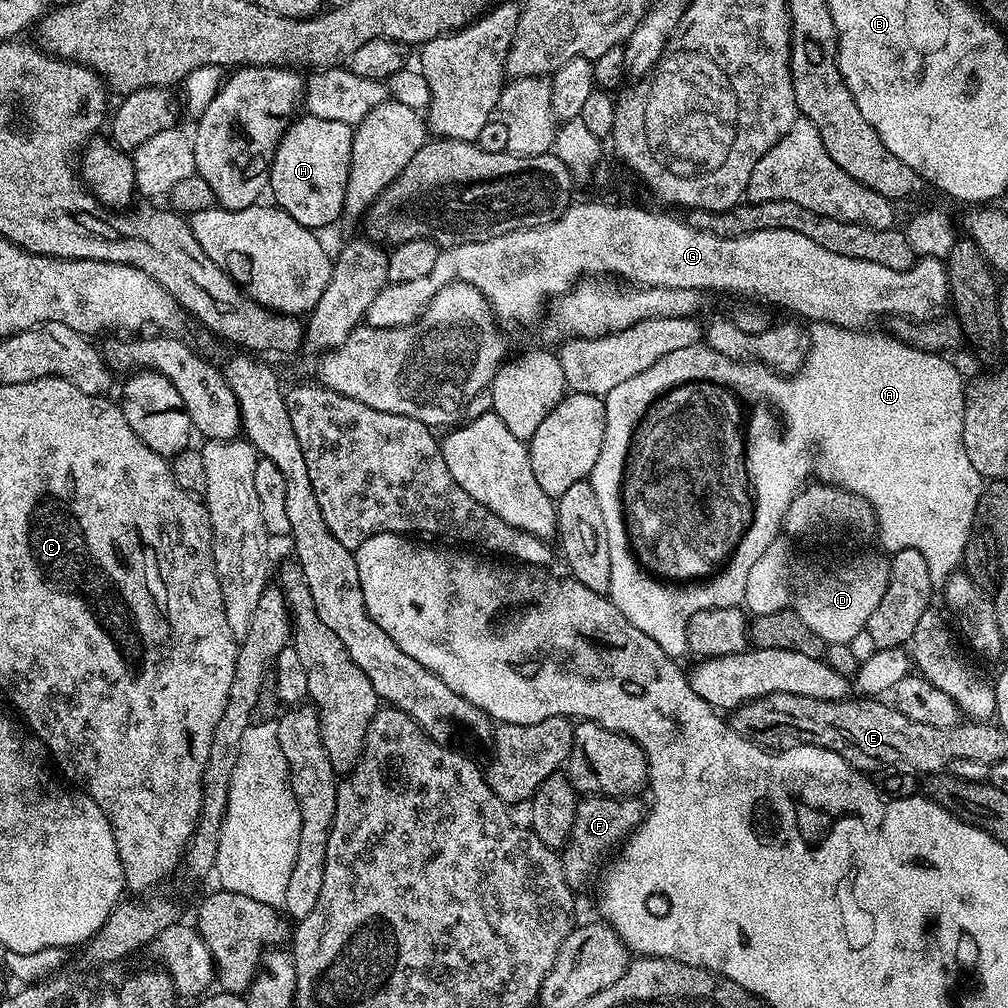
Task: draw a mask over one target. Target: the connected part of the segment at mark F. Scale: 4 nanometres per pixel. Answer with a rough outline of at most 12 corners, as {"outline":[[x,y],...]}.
{"outline":[[588,794],[560,856],[586,887],[644,821],[640,798]]}

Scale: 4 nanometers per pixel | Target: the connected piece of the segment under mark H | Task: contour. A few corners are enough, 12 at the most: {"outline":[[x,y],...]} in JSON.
{"outline":[[307,114],[276,147],[275,207],[313,230],[343,215],[353,125]]}

